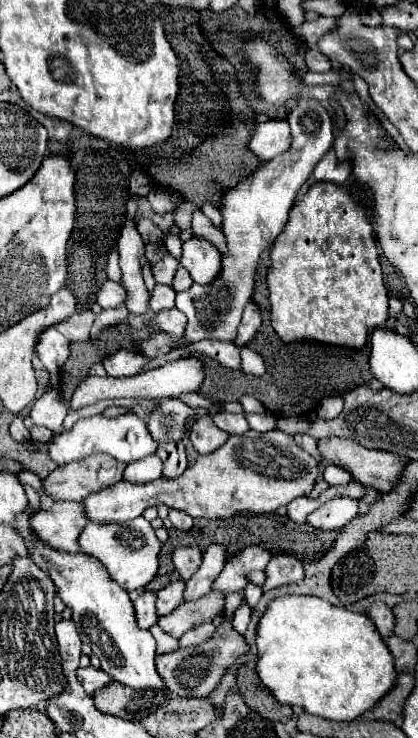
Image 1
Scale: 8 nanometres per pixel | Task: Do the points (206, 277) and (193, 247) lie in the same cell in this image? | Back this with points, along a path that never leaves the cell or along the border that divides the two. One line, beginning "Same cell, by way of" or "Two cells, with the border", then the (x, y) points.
Same cell, by way of (200, 262)

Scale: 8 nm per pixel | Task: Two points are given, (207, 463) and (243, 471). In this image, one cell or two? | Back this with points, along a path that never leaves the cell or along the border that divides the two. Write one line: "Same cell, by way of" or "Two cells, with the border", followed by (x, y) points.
Same cell, by way of (221, 480)

